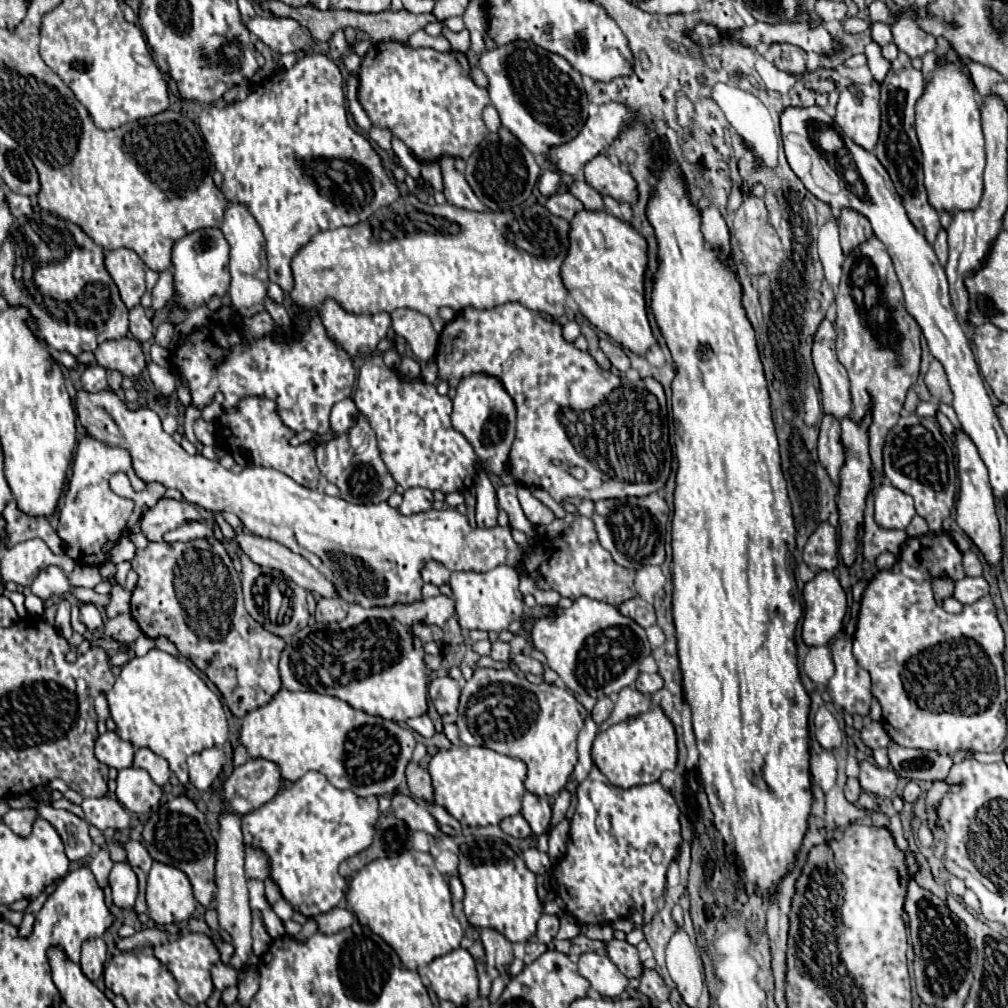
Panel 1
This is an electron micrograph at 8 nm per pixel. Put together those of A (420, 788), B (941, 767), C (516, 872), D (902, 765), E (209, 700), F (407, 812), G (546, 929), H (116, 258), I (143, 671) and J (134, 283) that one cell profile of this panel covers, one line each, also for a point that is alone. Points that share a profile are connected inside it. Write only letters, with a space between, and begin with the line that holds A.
A
B D
C
E I
F
G
H J

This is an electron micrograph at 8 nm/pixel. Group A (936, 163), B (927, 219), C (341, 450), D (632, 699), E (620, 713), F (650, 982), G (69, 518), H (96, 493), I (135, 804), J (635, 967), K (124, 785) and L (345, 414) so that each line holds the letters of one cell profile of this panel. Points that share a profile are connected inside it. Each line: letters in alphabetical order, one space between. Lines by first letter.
A
B
C
D E
F
G H
I K
J
L

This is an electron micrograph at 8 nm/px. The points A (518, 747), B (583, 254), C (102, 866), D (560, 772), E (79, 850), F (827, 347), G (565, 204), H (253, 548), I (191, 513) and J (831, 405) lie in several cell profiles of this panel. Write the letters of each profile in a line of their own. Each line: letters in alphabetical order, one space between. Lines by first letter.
A D
B
C
E
F J
G
H
I

